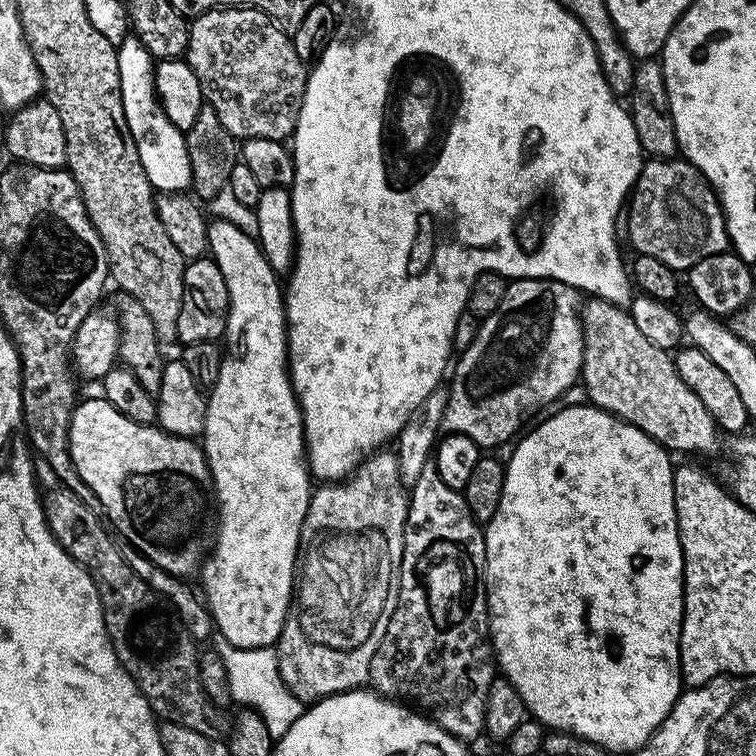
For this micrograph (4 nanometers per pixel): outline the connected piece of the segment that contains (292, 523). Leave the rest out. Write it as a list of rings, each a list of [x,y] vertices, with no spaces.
[[[213,219],[209,223],[208,252],[211,259],[216,261],[218,270],[222,270],[222,278],[226,278],[228,321],[224,327],[222,337],[222,344],[226,351],[223,353],[220,362],[218,382],[206,396],[208,405],[206,406],[206,422],[202,433],[204,456],[208,460],[208,469],[212,475],[214,504],[218,509],[218,531],[214,536],[214,547],[205,559],[198,576],[199,579],[204,579],[202,596],[207,603],[209,612],[212,614],[215,631],[217,633],[221,632],[227,643],[239,648],[272,648],[280,638],[284,619],[288,617],[288,607],[292,605],[292,594],[296,579],[296,551],[300,545],[302,522],[306,518],[308,503],[314,491],[314,484],[310,479],[308,461],[304,451],[304,419],[300,413],[300,404],[296,401],[296,392],[292,389],[292,378],[288,374],[288,321],[284,319],[284,292],[282,291],[281,277],[271,268],[270,262],[264,257],[263,250],[260,249],[260,245],[257,243],[257,237],[238,230],[238,226],[234,226],[232,222]]]

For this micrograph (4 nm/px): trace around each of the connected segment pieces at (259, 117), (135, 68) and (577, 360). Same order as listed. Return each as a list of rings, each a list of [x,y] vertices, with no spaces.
[[[217,6],[195,17],[188,25],[186,59],[198,78],[206,103],[218,114],[218,122],[222,122],[237,141],[270,138],[284,142],[295,133],[310,68],[302,58],[298,58],[291,35],[282,31],[280,25],[259,8]]]
[[[130,34],[117,47],[118,78],[122,90],[122,110],[126,114],[126,126],[138,146],[138,158],[142,158],[142,170],[157,193],[184,192],[191,185],[192,171],[188,157],[188,141],[170,118],[156,97],[156,69],[152,56],[142,42]]]
[[[527,278],[513,279],[509,283],[502,302],[498,302],[498,310],[494,310],[494,314],[483,317],[474,342],[470,342],[470,346],[465,352],[459,353],[458,359],[460,361],[457,364],[455,361],[454,367],[451,369],[450,380],[452,376],[452,384],[449,383],[447,385],[448,401],[446,402],[446,410],[444,411],[443,427],[458,434],[466,434],[470,438],[474,438],[474,442],[481,450],[495,450],[500,444],[506,442],[507,439],[515,437],[521,431],[520,424],[526,423],[539,408],[544,408],[547,404],[551,404],[551,406],[555,405],[561,394],[572,384],[577,383],[582,376],[584,366],[584,335],[580,329],[581,307],[581,293],[577,289],[568,287],[567,283],[563,280],[554,280],[551,278],[542,280],[530,280]]]

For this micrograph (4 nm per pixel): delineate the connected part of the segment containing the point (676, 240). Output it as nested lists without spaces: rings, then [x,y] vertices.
[[[683,158],[645,159],[626,201],[627,212],[631,251],[658,258],[658,262],[677,270],[692,268],[694,262],[723,252],[730,244],[724,207],[715,188]]]

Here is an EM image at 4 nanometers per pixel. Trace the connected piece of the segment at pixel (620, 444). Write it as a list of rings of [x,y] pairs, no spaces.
[[[588,404],[561,407],[533,432],[526,432],[519,437],[513,457],[506,463],[502,502],[498,502],[494,518],[484,528],[484,590],[488,594],[488,631],[494,659],[503,679],[509,680],[514,690],[522,694],[528,716],[540,721],[545,729],[572,732],[600,744],[609,754],[635,754],[660,729],[682,691],[680,627],[684,617],[684,555],[674,510],[673,457],[641,428]]]

